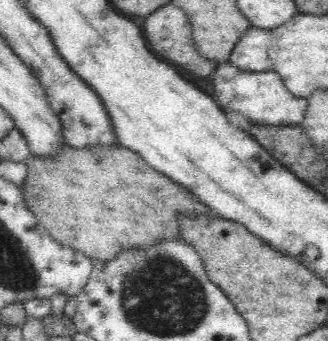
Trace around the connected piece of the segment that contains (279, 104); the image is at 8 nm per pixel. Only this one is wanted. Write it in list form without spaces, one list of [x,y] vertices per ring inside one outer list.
[[[220,63],[212,73],[214,92],[218,95],[220,107],[225,111],[241,113],[249,122],[261,125],[292,126],[300,124],[307,111],[307,99],[291,95],[281,76],[272,69],[261,72],[248,72],[231,65]]]

